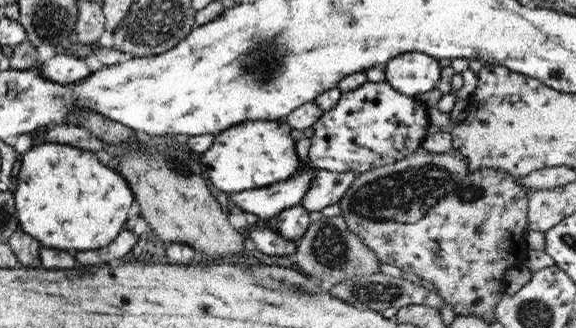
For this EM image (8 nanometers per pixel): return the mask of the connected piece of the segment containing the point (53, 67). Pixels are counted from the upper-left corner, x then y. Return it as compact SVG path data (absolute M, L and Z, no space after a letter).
M59 52L39 64L39 74L43 78L61 85L78 82L90 73L84 60Z

